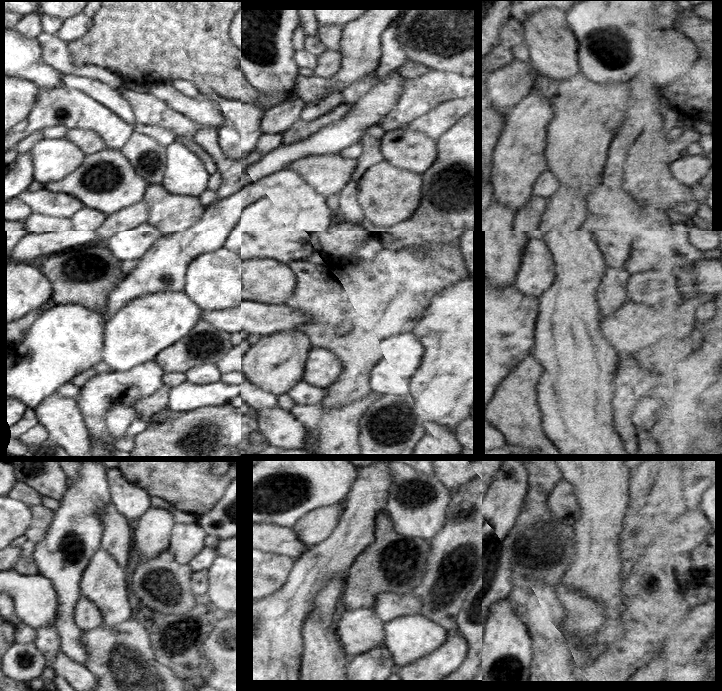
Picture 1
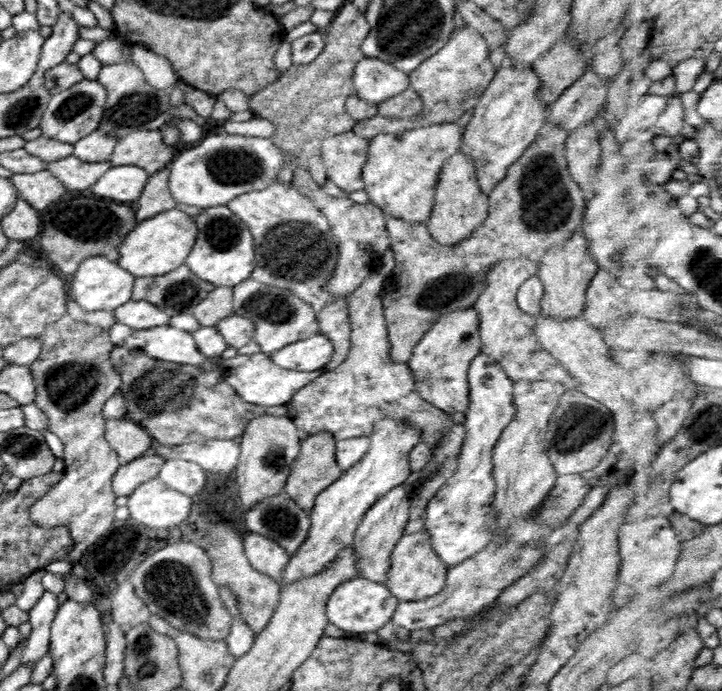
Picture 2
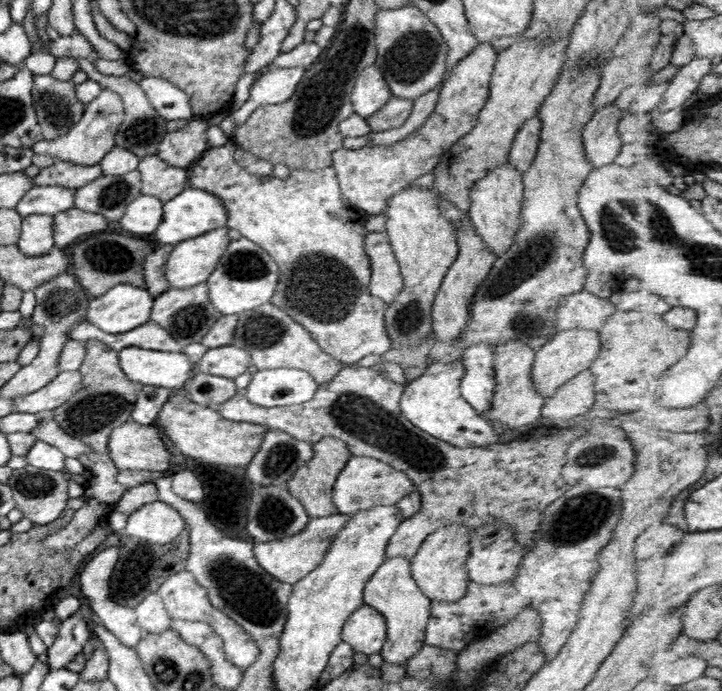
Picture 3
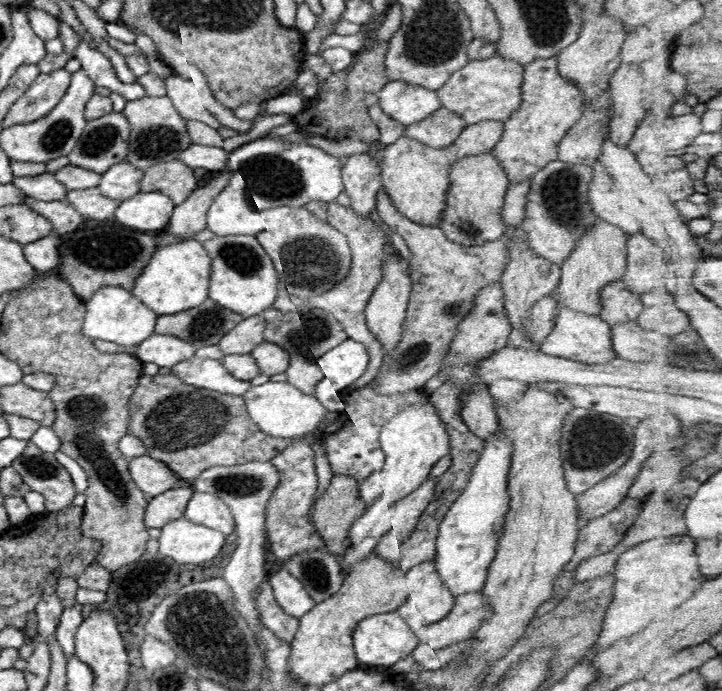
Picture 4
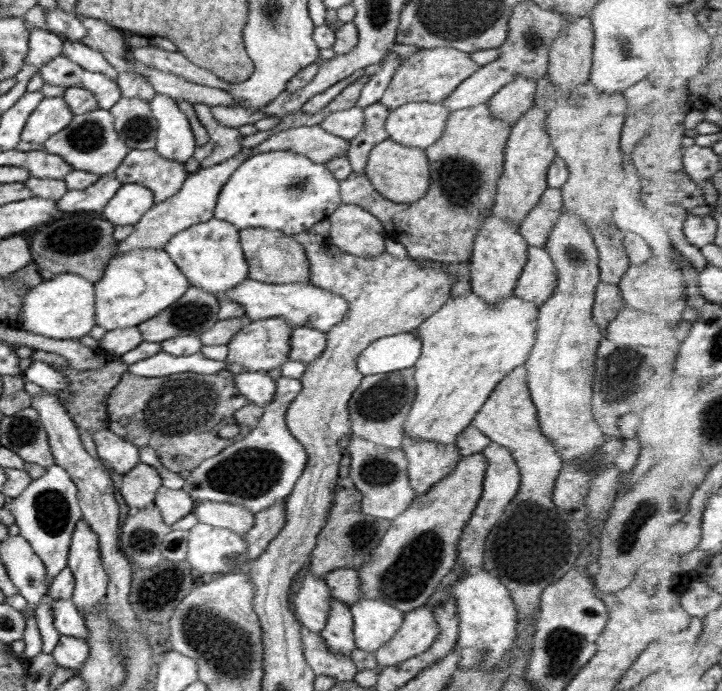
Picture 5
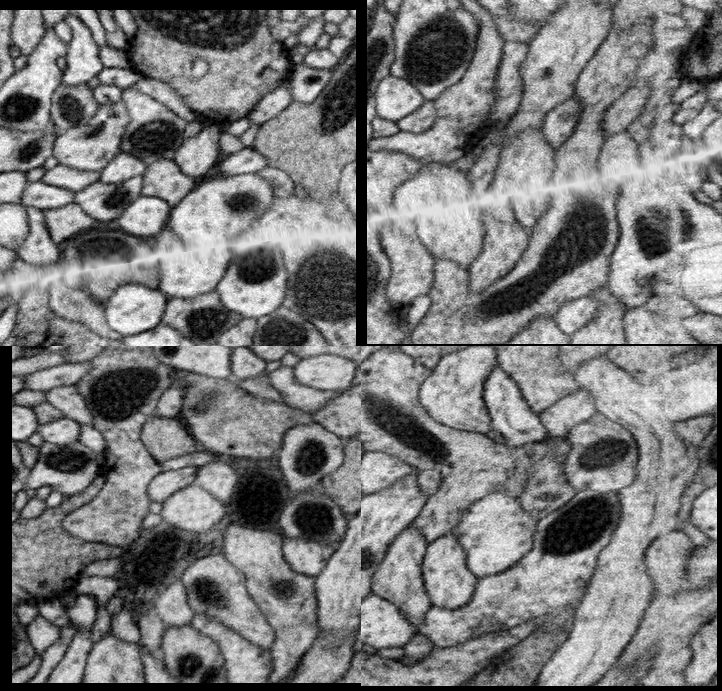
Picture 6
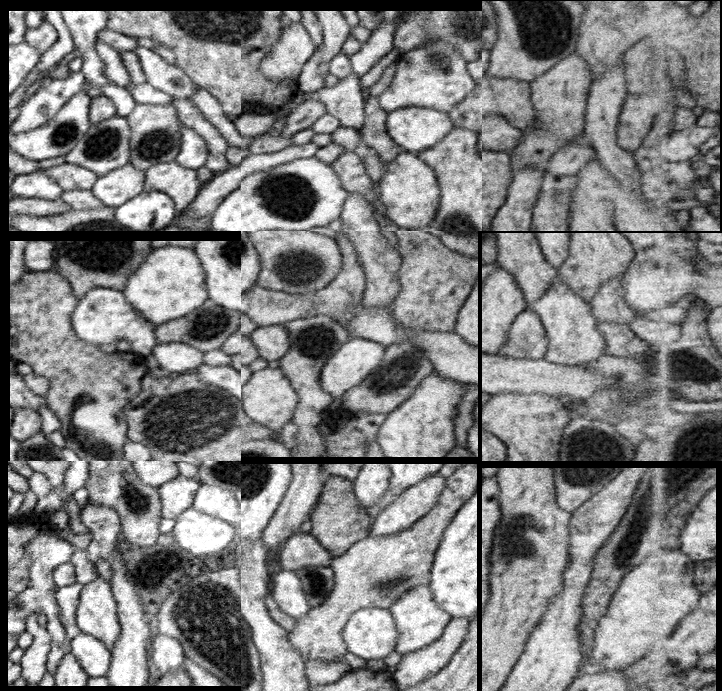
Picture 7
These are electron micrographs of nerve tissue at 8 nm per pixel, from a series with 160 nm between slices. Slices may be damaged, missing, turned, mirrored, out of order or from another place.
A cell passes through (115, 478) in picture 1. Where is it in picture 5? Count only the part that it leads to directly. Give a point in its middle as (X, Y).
(116, 453)

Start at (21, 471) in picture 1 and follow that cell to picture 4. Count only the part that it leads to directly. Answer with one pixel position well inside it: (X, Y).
(43, 475)

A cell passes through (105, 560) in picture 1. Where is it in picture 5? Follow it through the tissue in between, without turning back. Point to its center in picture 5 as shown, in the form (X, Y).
(90, 587)

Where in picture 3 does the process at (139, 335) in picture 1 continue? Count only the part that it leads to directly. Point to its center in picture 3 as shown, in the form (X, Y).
(191, 262)

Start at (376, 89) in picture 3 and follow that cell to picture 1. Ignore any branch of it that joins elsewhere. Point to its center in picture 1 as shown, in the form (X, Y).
(403, 148)

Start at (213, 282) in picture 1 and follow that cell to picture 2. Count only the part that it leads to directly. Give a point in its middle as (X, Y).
(223, 254)

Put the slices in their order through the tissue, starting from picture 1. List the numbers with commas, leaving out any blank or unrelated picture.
1, 5, 7, 4, 2, 6, 3

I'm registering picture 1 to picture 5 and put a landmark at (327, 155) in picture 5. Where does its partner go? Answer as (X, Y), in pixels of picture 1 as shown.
(318, 181)

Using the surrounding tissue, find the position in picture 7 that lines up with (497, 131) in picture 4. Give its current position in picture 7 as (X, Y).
(497, 141)

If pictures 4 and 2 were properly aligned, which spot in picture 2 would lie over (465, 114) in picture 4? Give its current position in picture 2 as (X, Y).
(441, 98)

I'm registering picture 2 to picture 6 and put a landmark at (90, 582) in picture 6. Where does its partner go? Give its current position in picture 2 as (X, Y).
(51, 571)

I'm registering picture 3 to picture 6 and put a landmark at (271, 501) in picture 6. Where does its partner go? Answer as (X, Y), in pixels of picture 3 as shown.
(243, 516)

